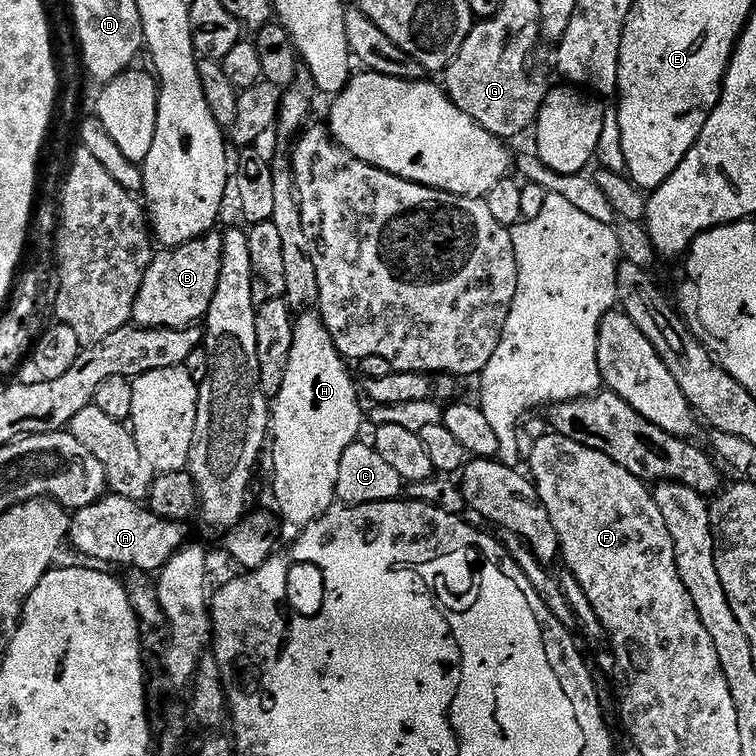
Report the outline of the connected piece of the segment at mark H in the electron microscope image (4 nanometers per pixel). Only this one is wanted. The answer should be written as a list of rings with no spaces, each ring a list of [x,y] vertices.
[[[301,311],[295,317],[292,326],[290,362],[286,362],[286,374],[282,378],[282,386],[270,404],[272,496],[276,499],[275,511],[285,525],[312,524],[323,512],[333,507],[336,500],[338,462],[342,460],[342,454],[348,447],[357,443],[359,436],[356,435],[360,432],[360,423],[364,424],[366,420],[362,408],[360,412],[361,397],[358,395],[358,386],[352,382],[347,367],[349,368],[349,365],[334,346],[326,326],[321,322],[319,311]]]

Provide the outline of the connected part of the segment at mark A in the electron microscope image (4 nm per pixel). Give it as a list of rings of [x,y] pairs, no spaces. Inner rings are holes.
[[[105,494],[90,506],[75,509],[71,513],[67,539],[82,555],[92,559],[89,561],[99,562],[104,566],[125,564],[132,568],[128,570],[156,574],[189,539],[184,527],[179,520],[167,520],[154,514],[143,503]]]

